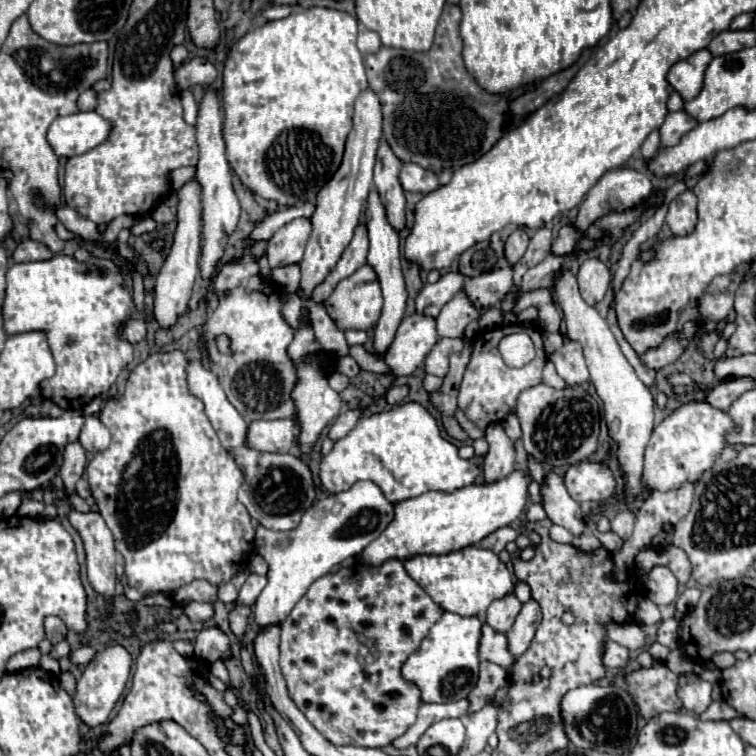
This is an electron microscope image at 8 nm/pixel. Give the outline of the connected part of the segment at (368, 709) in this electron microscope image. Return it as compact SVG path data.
M388 560L382 566L364 566L364 564L354 564L354 568L340 568L336 574L326 574L322 578L318 578L316 582L312 582L312 586L308 588L308 592L304 594L304 598L300 598L300 602L292 608L292 612L288 614L288 618L282 622L282 640L280 640L280 668L282 668L282 676L288 684L288 694L294 700L294 704L298 706L298 710L324 734L324 738L328 738L332 744L352 744L352 746L366 746L366 748L382 748L388 746L394 738L398 738L400 734L406 732L408 726L412 726L416 722L416 712L420 702L420 692L416 690L416 686L412 686L410 682L406 682L400 674L402 664L406 662L406 658L420 646L422 638L428 634L428 630L442 618L442 610L432 602L432 598L406 574L404 564L400 560Z

